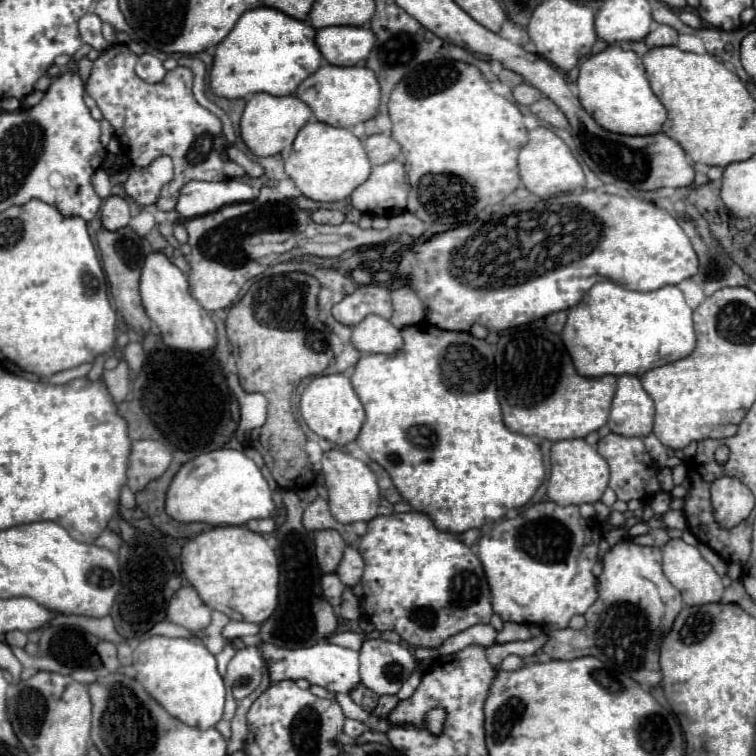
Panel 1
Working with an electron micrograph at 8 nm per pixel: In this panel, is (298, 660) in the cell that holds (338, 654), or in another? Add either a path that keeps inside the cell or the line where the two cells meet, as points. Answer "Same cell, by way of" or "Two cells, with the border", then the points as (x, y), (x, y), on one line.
Same cell, by way of (318, 651)

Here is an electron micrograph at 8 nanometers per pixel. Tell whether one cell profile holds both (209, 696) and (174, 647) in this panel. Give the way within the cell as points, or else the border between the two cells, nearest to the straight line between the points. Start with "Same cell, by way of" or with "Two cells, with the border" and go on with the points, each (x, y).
Same cell, by way of (210, 695), (200, 683), (192, 654)

